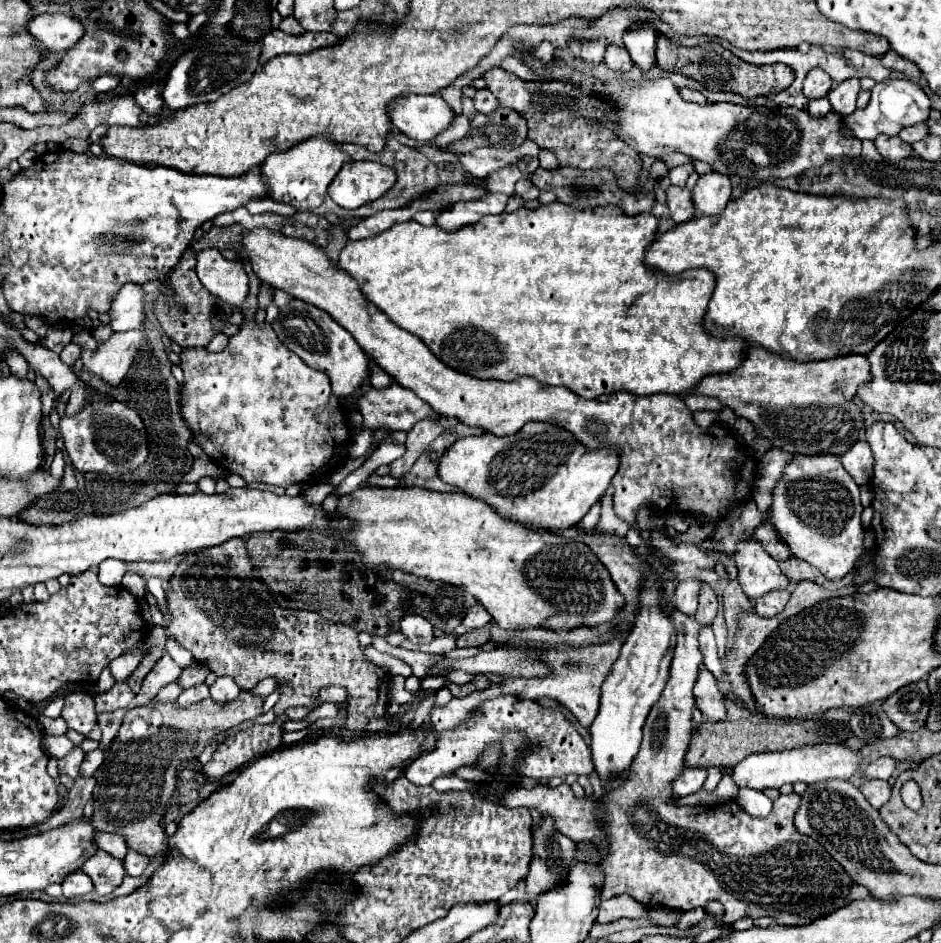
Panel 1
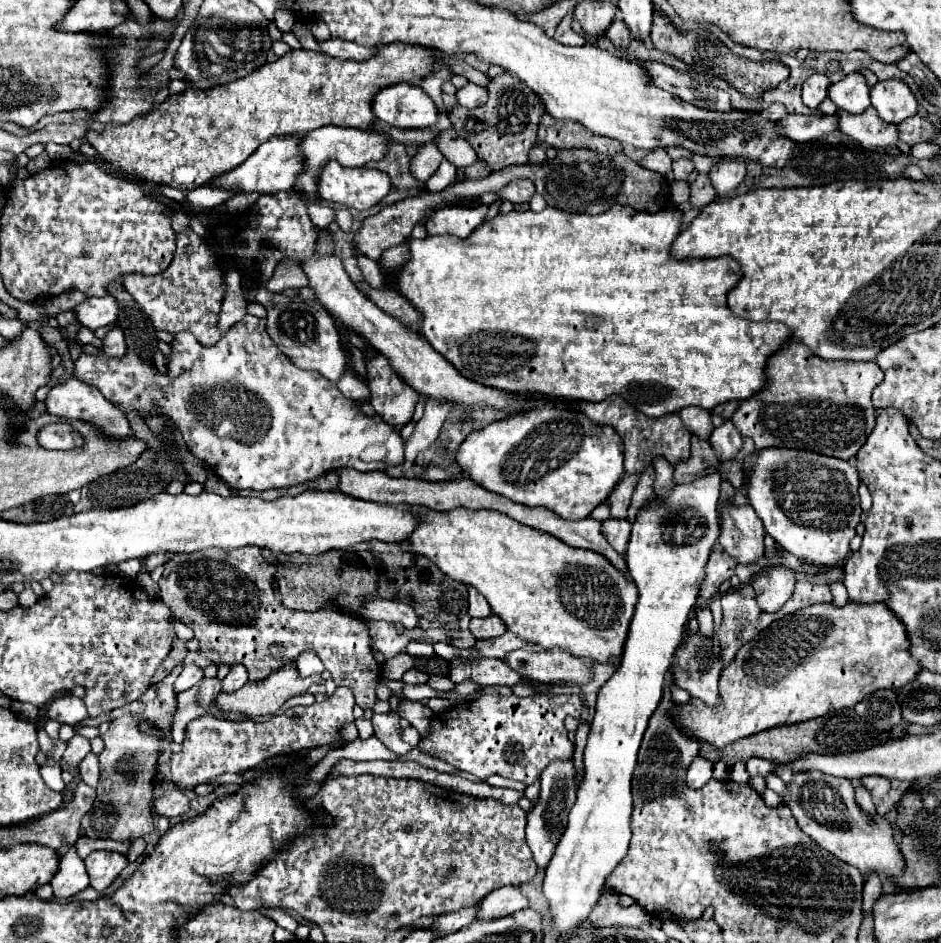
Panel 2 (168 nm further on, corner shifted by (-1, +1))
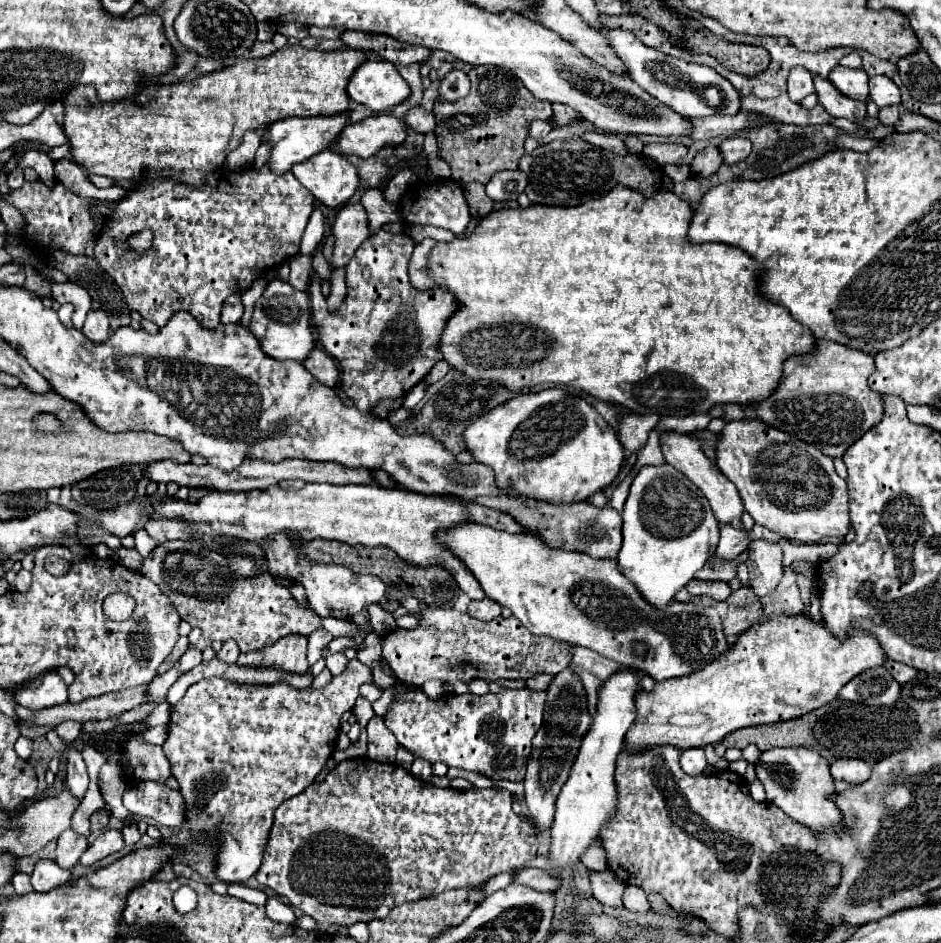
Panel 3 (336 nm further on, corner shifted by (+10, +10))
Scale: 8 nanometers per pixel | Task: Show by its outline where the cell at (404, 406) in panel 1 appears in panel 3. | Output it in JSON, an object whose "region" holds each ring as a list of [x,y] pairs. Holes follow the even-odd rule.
{"region":[[[314,348],[314,352],[306,358],[306,364],[304,364],[304,366],[306,366],[306,368],[314,374],[314,378],[318,378],[322,384],[332,386],[332,388],[338,386],[340,370],[338,370],[338,366],[334,364],[334,358],[328,356],[322,348]]]}

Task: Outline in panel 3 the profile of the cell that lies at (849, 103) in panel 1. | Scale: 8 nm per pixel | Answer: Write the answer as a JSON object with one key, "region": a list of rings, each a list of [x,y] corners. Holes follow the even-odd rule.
{"region":[[[836,66],[830,74],[828,80],[848,98],[854,100],[866,100],[868,98],[868,76],[862,68],[846,68],[846,66]]]}

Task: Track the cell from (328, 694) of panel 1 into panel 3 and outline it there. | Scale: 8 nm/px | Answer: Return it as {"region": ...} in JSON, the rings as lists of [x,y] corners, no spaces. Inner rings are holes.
{"region":[[[350,660],[348,670],[334,676],[332,682],[320,690],[296,690],[288,684],[240,686],[222,678],[208,678],[190,686],[178,706],[172,708],[168,736],[162,748],[172,764],[172,776],[180,782],[180,792],[186,802],[188,828],[192,834],[198,836],[202,830],[222,822],[224,842],[216,858],[216,876],[220,880],[244,882],[256,874],[274,820],[274,810],[284,800],[310,786],[316,774],[324,768],[326,758],[336,746],[340,718],[346,710],[354,708],[354,702],[360,696],[358,686],[364,682],[372,682],[372,670],[358,660]]]}

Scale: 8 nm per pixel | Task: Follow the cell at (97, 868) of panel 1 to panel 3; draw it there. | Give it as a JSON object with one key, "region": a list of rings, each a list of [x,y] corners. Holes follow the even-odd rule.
{"region":[[[106,830],[104,834],[96,836],[92,840],[92,844],[88,846],[88,850],[80,856],[80,864],[82,866],[92,866],[96,864],[98,860],[118,852],[124,848],[124,840],[122,840],[122,834],[118,830]]]}

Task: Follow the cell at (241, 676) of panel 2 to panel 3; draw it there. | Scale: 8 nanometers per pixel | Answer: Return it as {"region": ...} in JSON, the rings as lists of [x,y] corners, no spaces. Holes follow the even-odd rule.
{"region":[[[228,640],[228,642],[224,642],[222,650],[220,650],[216,656],[218,656],[222,662],[226,662],[228,666],[234,666],[236,660],[238,660],[238,656],[240,656],[240,650],[238,650],[238,646],[236,646],[234,640]]]}

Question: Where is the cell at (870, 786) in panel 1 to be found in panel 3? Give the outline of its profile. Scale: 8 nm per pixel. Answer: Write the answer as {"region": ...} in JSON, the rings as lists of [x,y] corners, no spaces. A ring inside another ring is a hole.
{"region":[[[858,758],[854,760],[834,760],[830,764],[830,772],[834,776],[834,780],[844,780],[848,784],[862,784],[870,778],[872,766],[868,762],[862,762]]]}

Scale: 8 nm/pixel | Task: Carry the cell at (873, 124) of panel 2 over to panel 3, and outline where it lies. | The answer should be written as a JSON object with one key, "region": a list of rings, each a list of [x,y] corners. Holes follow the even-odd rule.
{"region":[[[814,76],[814,86],[818,94],[818,102],[826,108],[826,112],[832,118],[846,118],[856,124],[862,124],[866,120],[866,102],[854,102],[846,96],[842,96],[826,78]]]}

